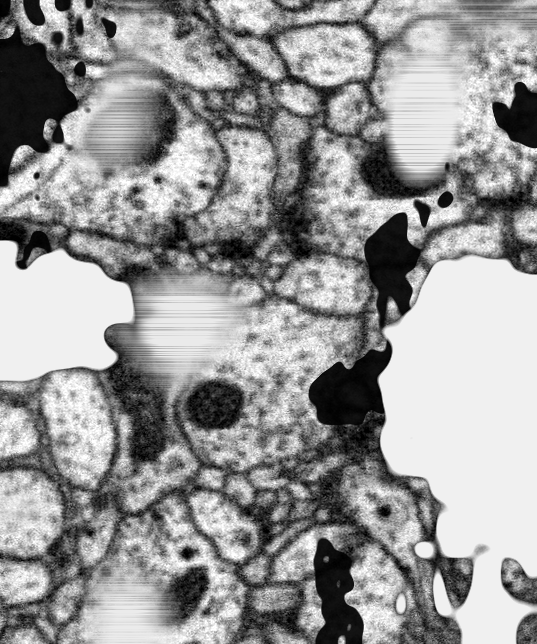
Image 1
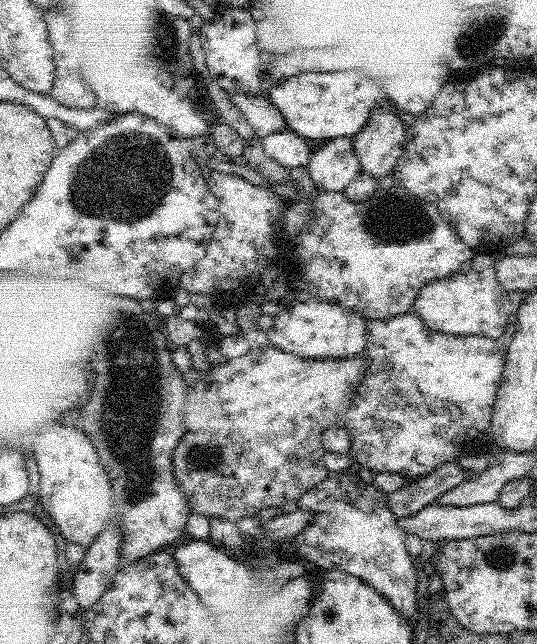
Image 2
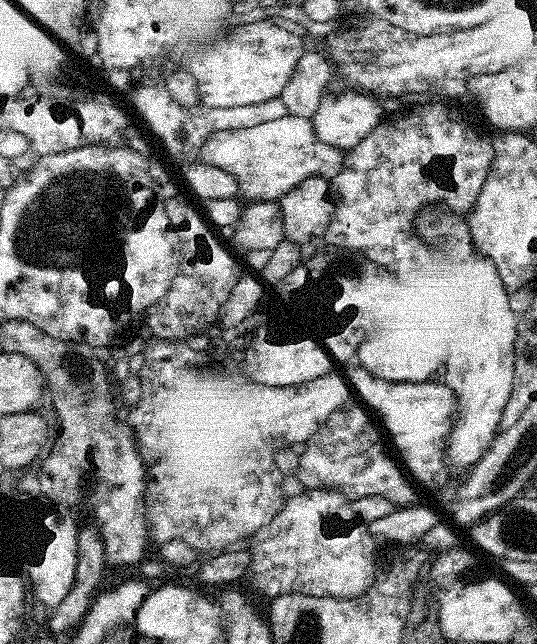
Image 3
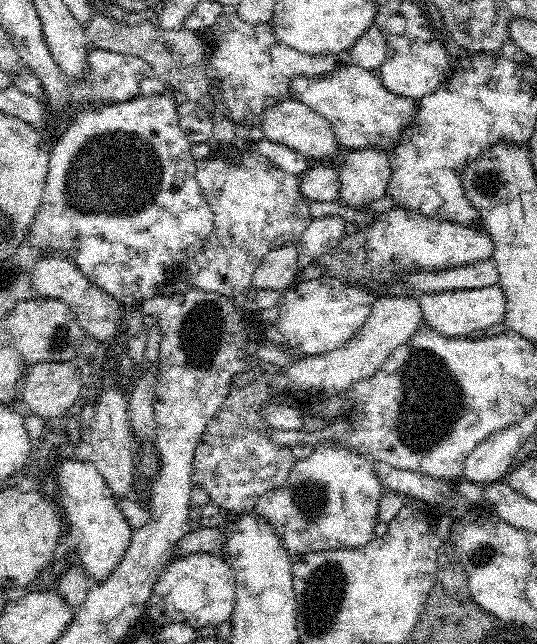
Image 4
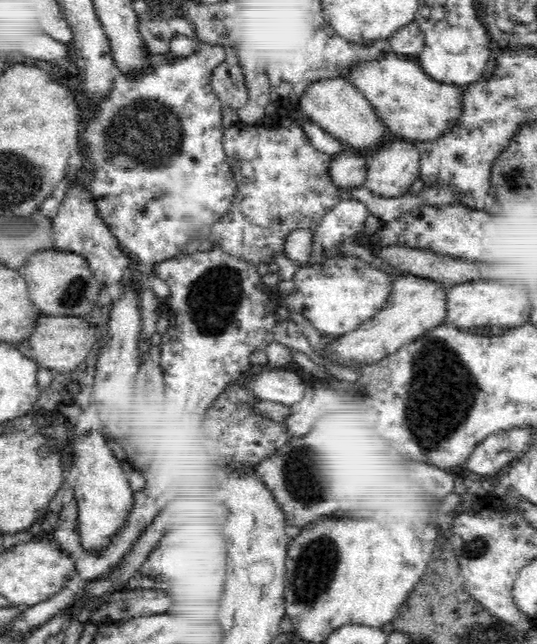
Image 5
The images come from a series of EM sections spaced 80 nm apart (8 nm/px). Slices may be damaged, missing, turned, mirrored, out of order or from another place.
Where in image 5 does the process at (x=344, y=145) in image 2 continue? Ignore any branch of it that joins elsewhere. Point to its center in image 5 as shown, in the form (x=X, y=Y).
(x=349, y=170)

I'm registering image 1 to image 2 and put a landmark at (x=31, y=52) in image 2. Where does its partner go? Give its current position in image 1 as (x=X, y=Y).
(x=44, y=0)

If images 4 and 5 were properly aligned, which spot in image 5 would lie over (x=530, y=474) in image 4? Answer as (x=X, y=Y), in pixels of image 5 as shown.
(x=529, y=473)

